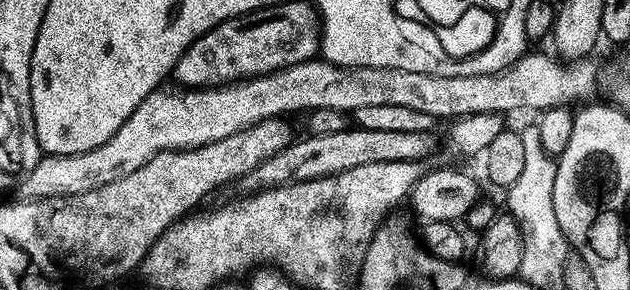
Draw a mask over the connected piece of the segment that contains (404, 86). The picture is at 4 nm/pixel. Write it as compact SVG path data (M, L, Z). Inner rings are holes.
M527 53L510 67L506 67L502 71L497 71L495 75L457 75L456 77L448 77L447 75L412 73L412 69L392 69L391 67L338 67L335 63L311 61L308 63L297 63L291 67L282 67L281 70L274 71L270 75L258 75L255 79L244 79L241 83L228 83L224 87L196 87L193 89L177 89L178 91L159 89L152 93L148 93L148 97L144 97L144 101L140 101L140 105L136 105L132 117L128 117L128 121L124 121L124 125L120 125L120 129L116 129L116 133L112 133L112 137L108 141L104 141L104 145L100 145L96 149L88 149L84 153L76 153L75 155L43 154L41 158L39 158L38 164L36 164L31 171L25 172L25 174L17 180L17 183L19 182L17 198L21 200L21 202L31 203L34 199L59 199L60 197L76 197L80 193L92 193L92 189L100 189L100 185L108 185L108 181L120 181L120 177L128 177L128 173L136 173L136 169L140 169L140 165L148 165L148 161L152 161L152 157L156 157L156 153L164 153L165 151L187 151L193 147L203 147L209 143L220 141L224 137L232 137L232 133L239 133L241 130L248 129L250 126L254 126L257 122L264 121L266 118L272 118L274 116L289 116L289 111L309 113L318 109L334 109L340 112L353 113L356 109L364 109L367 105L404 105L404 109L416 109L417 112L428 113L436 121L442 121L442 119L446 119L445 121L453 121L461 119L463 115L479 115L480 113L507 113L506 111L518 111L521 107L526 111L543 113L549 110L550 107L571 104L572 99L582 99L593 89L594 78L598 75L598 67L596 64L590 62L591 60L589 58L579 59L577 62L567 62L559 61L550 53L549 55L533 55L533 53Z

